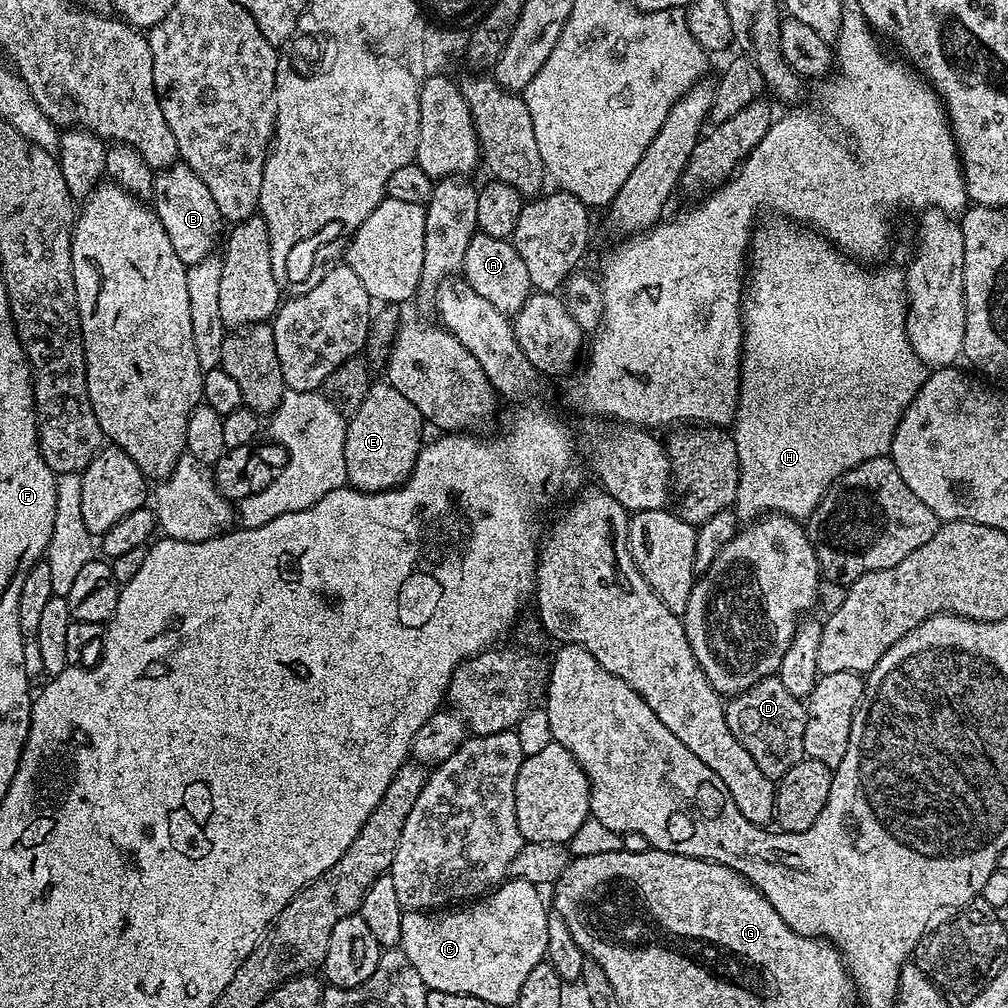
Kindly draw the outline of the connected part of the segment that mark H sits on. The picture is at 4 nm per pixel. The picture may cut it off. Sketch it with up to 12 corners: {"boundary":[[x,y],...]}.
{"boundary":[[750,241],[734,511],[807,518],[929,374],[905,273]]}

